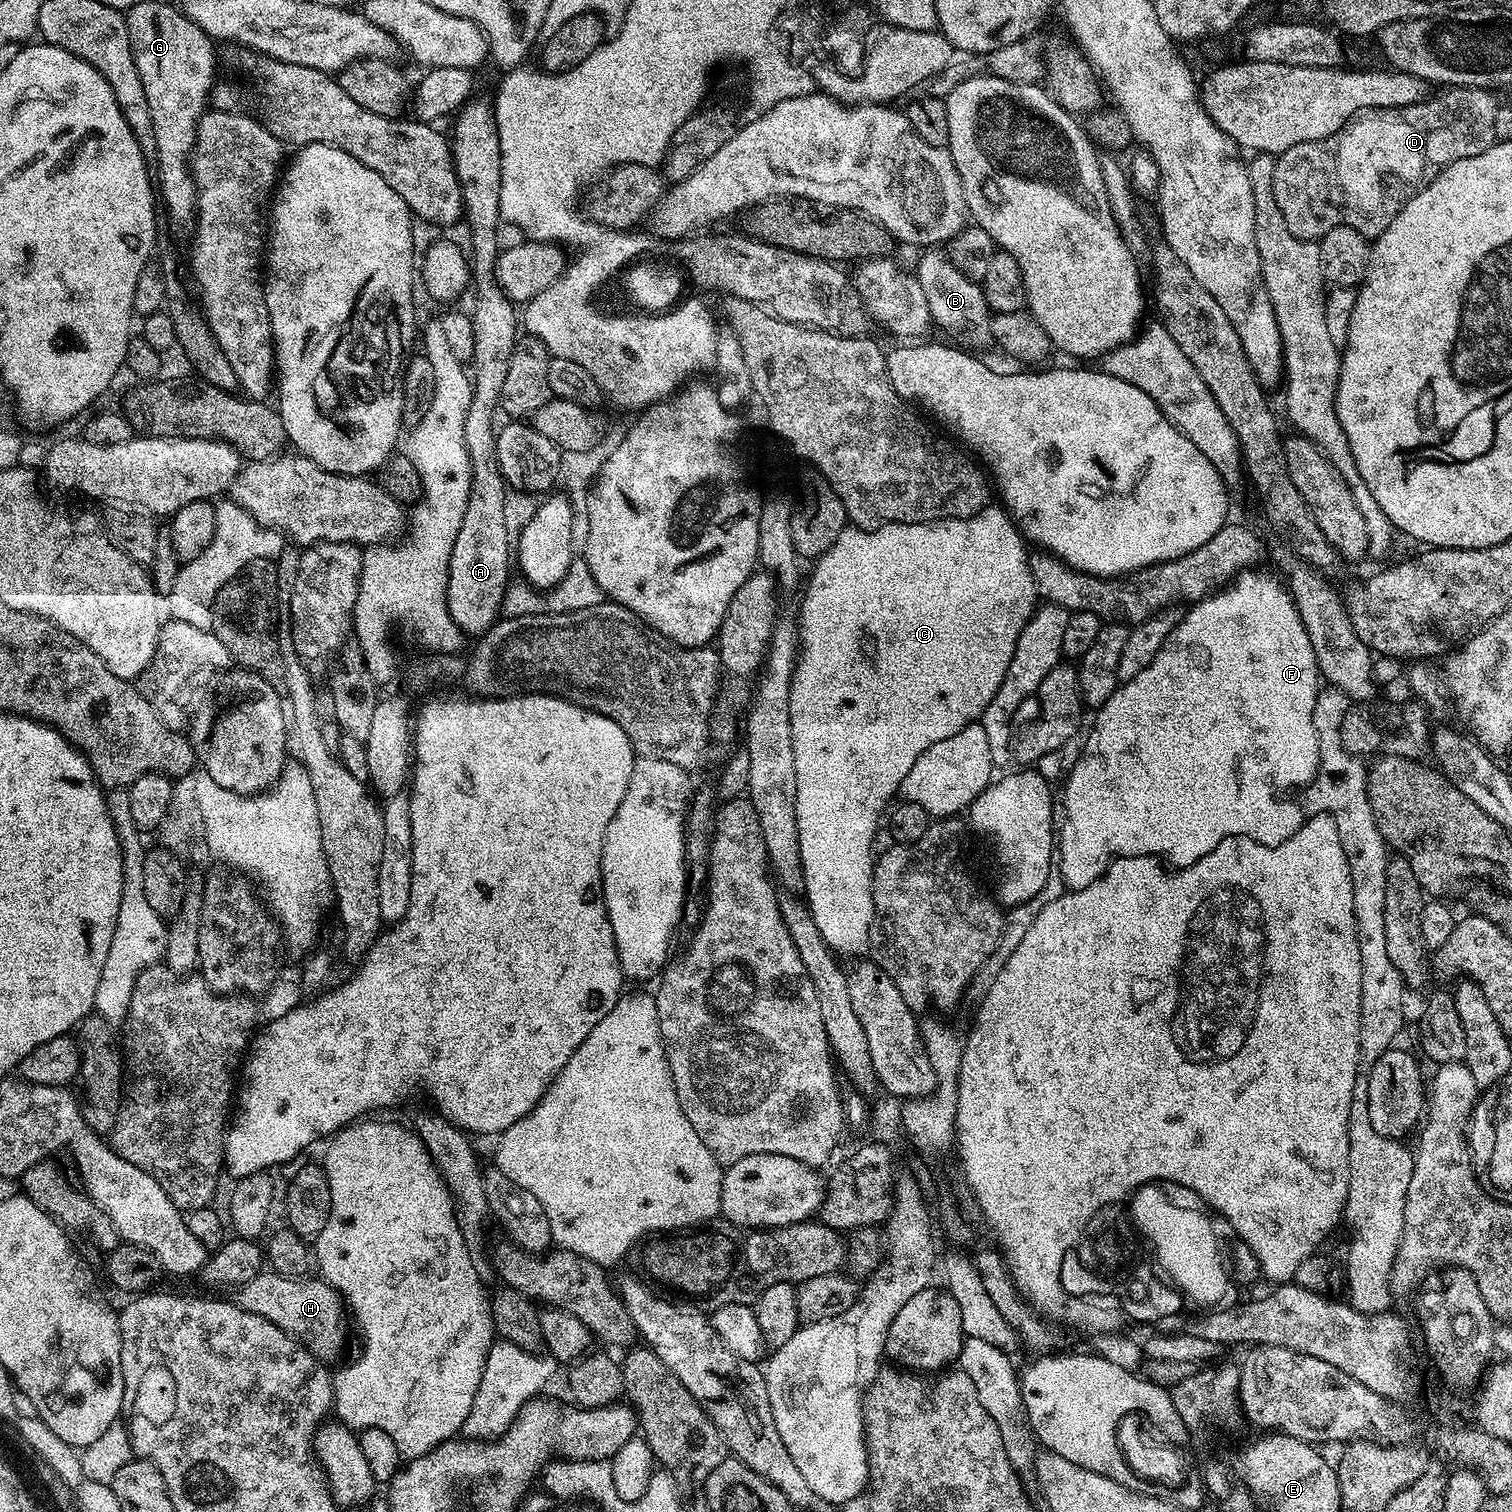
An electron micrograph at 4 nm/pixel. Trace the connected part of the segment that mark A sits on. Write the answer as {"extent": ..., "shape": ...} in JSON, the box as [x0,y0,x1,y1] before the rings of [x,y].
{"extent":[447,100,518,636],"shape":[[[475,100],[469,101],[464,105],[463,108],[457,113],[455,117],[454,124],[454,136],[450,138],[450,149],[452,152],[452,164],[455,170],[456,177],[459,180],[459,186],[462,190],[463,204],[464,204],[464,222],[468,224],[468,230],[470,232],[470,244],[468,246],[470,251],[470,276],[472,279],[473,294],[474,294],[474,306],[470,308],[470,315],[472,317],[472,325],[474,326],[474,354],[472,359],[472,369],[473,376],[473,389],[472,389],[472,398],[470,408],[466,414],[466,420],[463,423],[463,441],[466,442],[467,454],[471,460],[471,484],[470,484],[470,497],[467,498],[466,512],[462,518],[462,526],[459,527],[458,537],[456,537],[454,546],[451,548],[451,558],[448,563],[448,580],[447,580],[447,608],[448,612],[451,614],[453,622],[460,628],[460,630],[465,634],[474,634],[473,636],[483,635],[494,625],[498,618],[498,613],[503,607],[504,595],[507,592],[507,587],[510,583],[510,577],[508,574],[510,572],[510,566],[512,567],[512,533],[510,534],[508,530],[508,510],[506,508],[506,494],[508,494],[507,481],[504,479],[500,472],[498,465],[498,438],[496,435],[496,429],[494,430],[494,410],[497,411],[502,386],[504,386],[504,381],[506,379],[506,374],[508,372],[509,359],[513,353],[516,341],[518,339],[518,333],[516,333],[516,328],[518,332],[518,312],[515,308],[515,305],[508,298],[507,295],[497,286],[496,282],[496,268],[497,268],[497,258],[500,253],[500,246],[498,244],[498,226],[502,220],[500,214],[501,206],[501,186],[502,186],[502,174],[501,174],[501,144],[498,142],[497,134],[497,124],[496,124],[496,114],[495,107],[488,101],[484,100]]]}

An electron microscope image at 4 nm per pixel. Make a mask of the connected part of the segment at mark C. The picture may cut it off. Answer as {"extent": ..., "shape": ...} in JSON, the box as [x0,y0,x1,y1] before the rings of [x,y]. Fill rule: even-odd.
{"extent":[790,506,1038,957],"shape":[[[989,506],[978,514],[961,520],[933,520],[930,524],[884,524],[871,530],[846,526],[842,534],[834,538],[834,546],[830,546],[830,550],[815,561],[816,569],[808,580],[808,589],[805,590],[804,601],[800,604],[800,655],[790,686],[790,730],[794,742],[796,779],[794,810],[798,828],[798,854],[804,875],[802,896],[807,908],[812,911],[818,934],[822,934],[828,947],[841,957],[859,957],[868,946],[874,914],[872,843],[876,840],[876,827],[879,824],[881,827],[882,817],[893,803],[892,795],[895,797],[899,793],[900,784],[906,774],[910,774],[910,766],[914,766],[917,758],[930,746],[934,746],[934,742],[942,742],[942,738],[950,738],[950,734],[958,734],[958,730],[962,730],[967,724],[979,721],[986,706],[990,706],[990,698],[998,694],[1002,678],[1006,678],[1018,634],[1038,607],[1034,578],[1028,565],[1030,558],[1024,547],[1026,542],[1007,511],[1000,506]]]}

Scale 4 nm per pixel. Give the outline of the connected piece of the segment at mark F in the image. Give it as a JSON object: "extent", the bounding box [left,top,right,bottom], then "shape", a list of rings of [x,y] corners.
{"extent":[1058,570,1322,889],"shape":[[[1260,570],[1242,571],[1211,596],[1195,601],[1189,607],[1192,609],[1181,615],[1160,652],[1154,654],[1154,662],[1150,662],[1142,674],[1134,674],[1134,678],[1117,686],[1114,694],[1110,694],[1110,698],[1095,713],[1096,721],[1084,740],[1084,753],[1077,758],[1076,765],[1073,768],[1071,765],[1066,772],[1064,825],[1058,828],[1058,874],[1064,879],[1065,889],[1090,886],[1103,876],[1105,868],[1118,856],[1169,856],[1176,868],[1185,868],[1210,854],[1218,842],[1231,836],[1249,836],[1260,844],[1281,844],[1304,823],[1306,816],[1301,805],[1296,805],[1288,795],[1292,788],[1300,790],[1311,784],[1320,765],[1318,734],[1314,730],[1314,698],[1320,693],[1322,677],[1315,662],[1314,648],[1288,588],[1281,581],[1279,584],[1270,573],[1256,571]]]}

